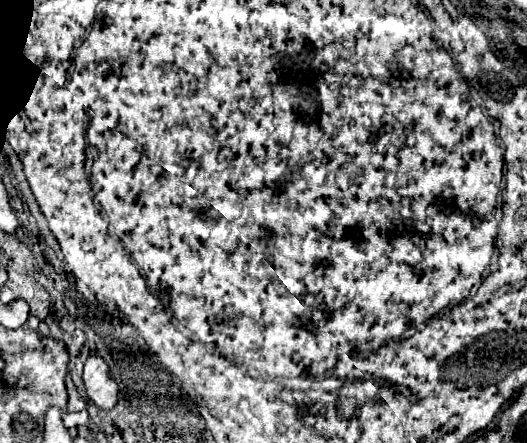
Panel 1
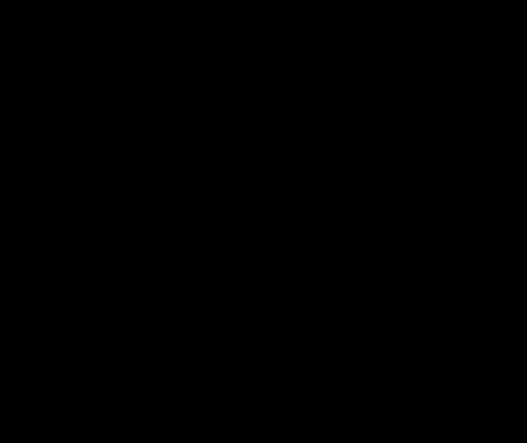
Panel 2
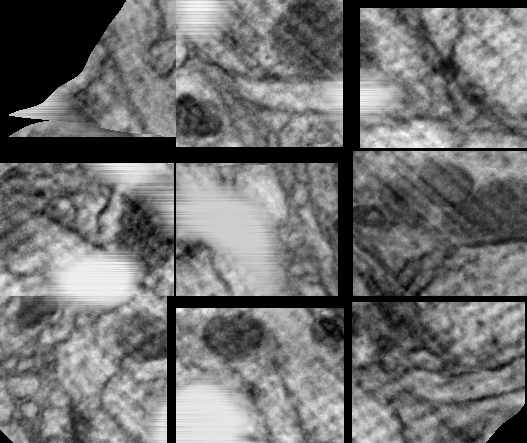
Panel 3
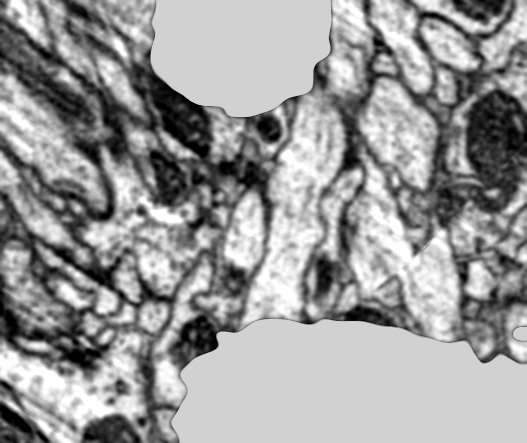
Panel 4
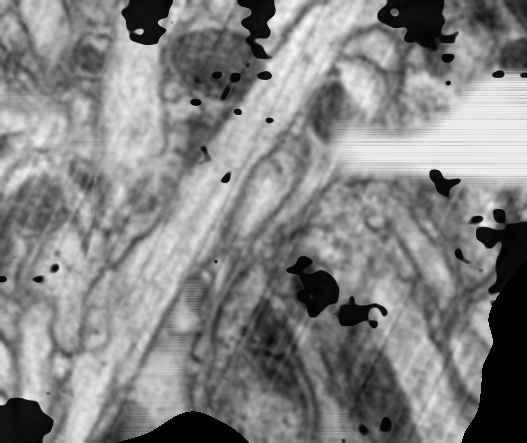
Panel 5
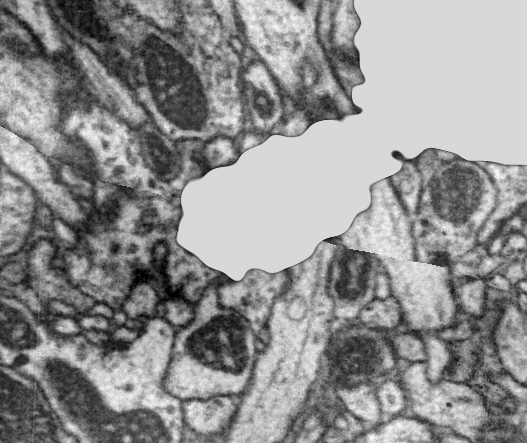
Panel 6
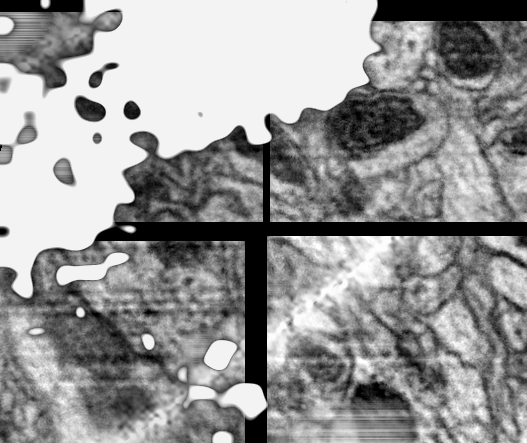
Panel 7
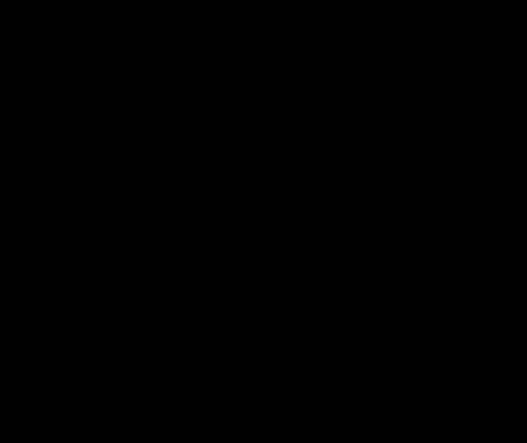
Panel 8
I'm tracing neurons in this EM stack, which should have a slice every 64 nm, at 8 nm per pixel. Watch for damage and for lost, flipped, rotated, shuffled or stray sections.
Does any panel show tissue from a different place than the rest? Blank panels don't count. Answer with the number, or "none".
1

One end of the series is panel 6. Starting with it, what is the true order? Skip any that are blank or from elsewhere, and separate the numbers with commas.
6, 4, 5, 3, 7

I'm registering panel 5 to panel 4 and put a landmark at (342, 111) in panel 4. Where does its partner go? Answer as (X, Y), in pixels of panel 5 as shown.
(123, 293)

